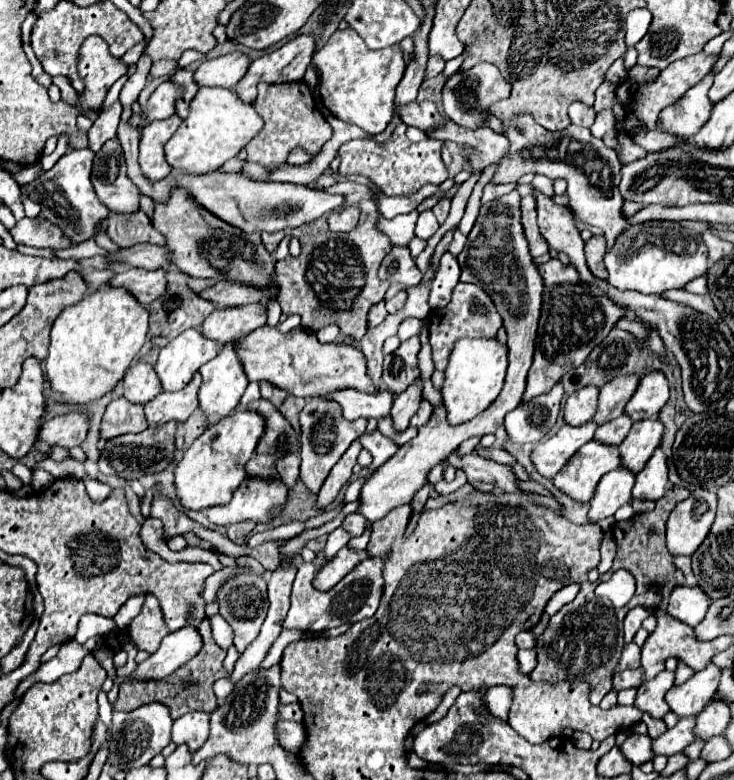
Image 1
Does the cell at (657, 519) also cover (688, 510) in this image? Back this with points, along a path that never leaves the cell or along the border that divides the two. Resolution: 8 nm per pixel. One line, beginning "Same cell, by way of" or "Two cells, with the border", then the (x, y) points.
Two cells, with the border (691, 490), (689, 498), (676, 504), (676, 507), (669, 515), (666, 526), (667, 547), (670, 554), (691, 557)

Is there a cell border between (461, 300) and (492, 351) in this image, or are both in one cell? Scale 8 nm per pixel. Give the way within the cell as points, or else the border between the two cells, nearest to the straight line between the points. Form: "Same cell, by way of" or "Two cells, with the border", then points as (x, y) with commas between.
Two cells, with the border (444, 371), (445, 367), (448, 365), (449, 355), (452, 353), (452, 348), (458, 340), (461, 340), (462, 338), (490, 339), (496, 337)

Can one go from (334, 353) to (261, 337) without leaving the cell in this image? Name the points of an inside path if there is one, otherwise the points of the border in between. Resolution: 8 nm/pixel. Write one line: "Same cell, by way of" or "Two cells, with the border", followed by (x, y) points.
Same cell, by way of (297, 351)

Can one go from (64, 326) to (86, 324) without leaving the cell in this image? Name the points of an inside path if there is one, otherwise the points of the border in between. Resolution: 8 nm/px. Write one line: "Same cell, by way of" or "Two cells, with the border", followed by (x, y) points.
Same cell, by way of (66, 336)

